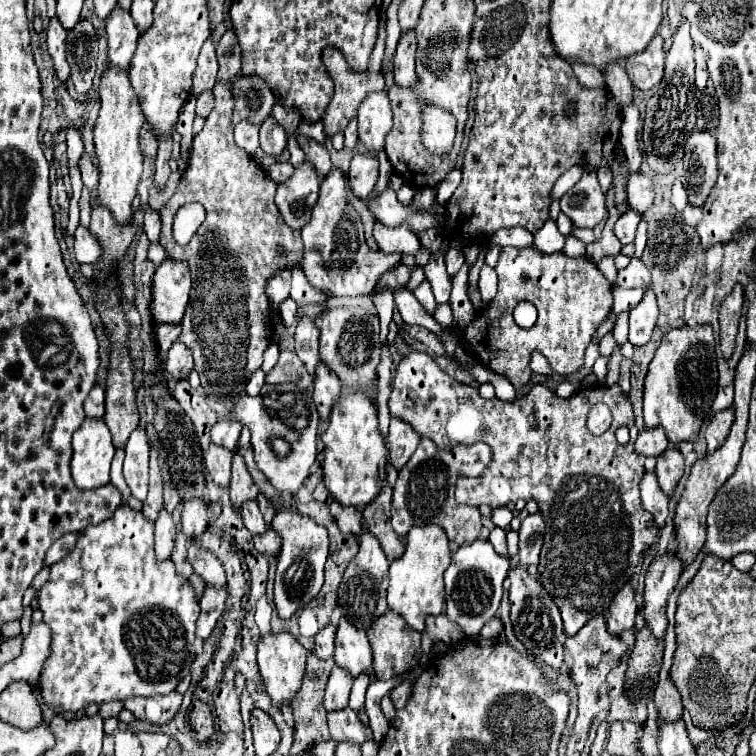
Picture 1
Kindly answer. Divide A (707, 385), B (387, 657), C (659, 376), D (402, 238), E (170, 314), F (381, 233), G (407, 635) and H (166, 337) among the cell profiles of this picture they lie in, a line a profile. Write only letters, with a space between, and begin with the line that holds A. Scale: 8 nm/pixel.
A C
B G
D F
E
H

